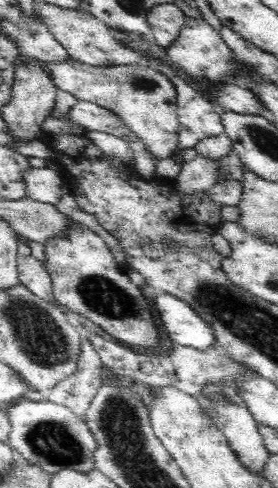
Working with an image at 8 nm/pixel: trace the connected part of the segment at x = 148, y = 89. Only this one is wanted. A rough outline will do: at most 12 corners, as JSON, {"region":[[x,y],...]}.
{"region":[[42,63],[58,89],[114,110],[170,157],[176,86],[148,66]]}

